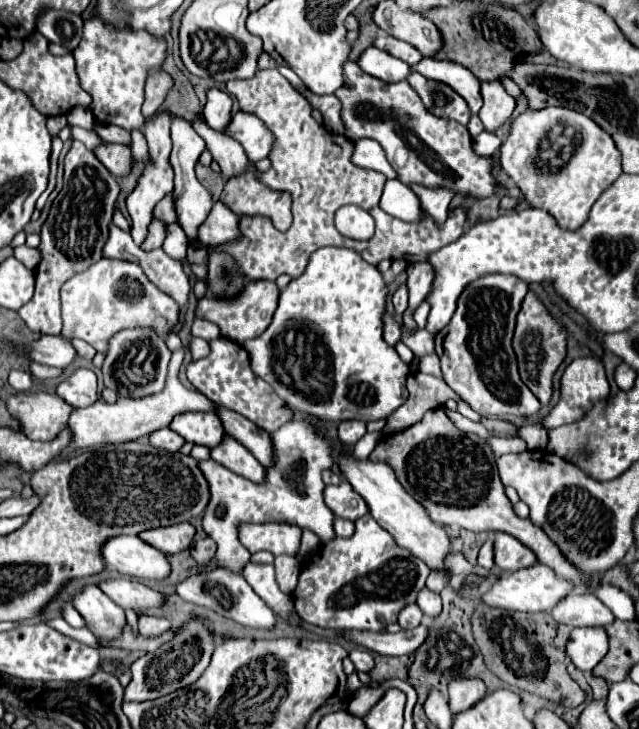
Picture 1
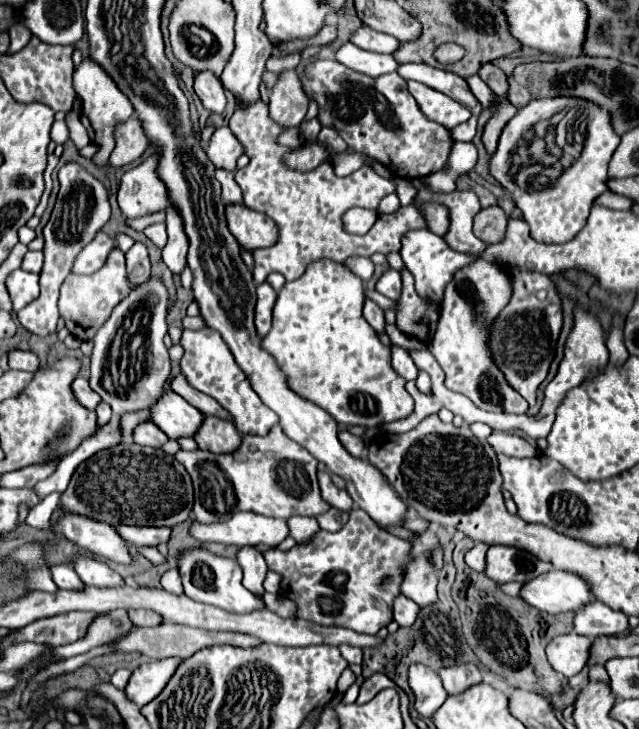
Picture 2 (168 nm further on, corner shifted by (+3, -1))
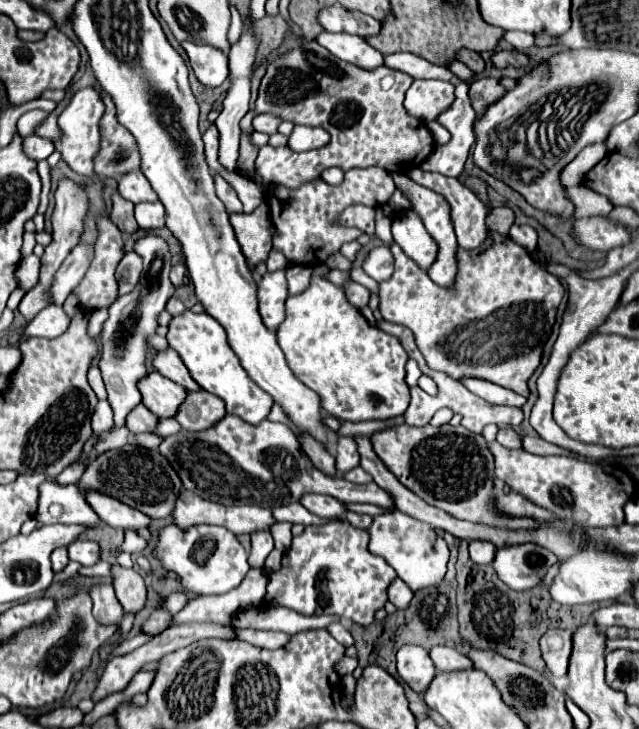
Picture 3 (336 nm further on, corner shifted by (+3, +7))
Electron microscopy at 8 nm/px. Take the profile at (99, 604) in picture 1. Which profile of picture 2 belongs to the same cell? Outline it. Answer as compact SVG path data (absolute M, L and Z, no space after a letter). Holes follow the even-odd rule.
M58 565L52 567L52 581L58 585L58 589L64 591L82 591L84 583L76 575L76 571L70 565Z

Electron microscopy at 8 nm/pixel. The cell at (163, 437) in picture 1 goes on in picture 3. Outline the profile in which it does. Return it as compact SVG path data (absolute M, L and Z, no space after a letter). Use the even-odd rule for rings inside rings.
M142 403L136 405L136 409L132 409L132 413L128 413L126 417L126 427L130 429L132 435L144 433L144 431L152 433L156 429L156 423L158 423L158 417L152 415Z

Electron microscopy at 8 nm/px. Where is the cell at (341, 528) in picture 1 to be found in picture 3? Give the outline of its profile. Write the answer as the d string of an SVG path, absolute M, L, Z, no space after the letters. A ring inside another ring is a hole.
M308 493L308 495L302 495L302 497L300 497L300 503L302 503L310 513L314 513L314 515L318 515L318 517L332 519L332 517L344 517L344 515L346 515L344 503L340 503L338 499L332 499L330 495Z

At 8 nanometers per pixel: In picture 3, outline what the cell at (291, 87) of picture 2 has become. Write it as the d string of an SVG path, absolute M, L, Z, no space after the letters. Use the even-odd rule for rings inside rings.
M258 115L258 117L254 117L254 129L260 131L260 133L266 133L266 135L274 135L280 123L282 121L278 117L274 117L274 115Z

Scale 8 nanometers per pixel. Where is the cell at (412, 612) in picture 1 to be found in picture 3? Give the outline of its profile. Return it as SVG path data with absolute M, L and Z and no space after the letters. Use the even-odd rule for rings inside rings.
M394 579L394 581L390 583L390 587L388 587L388 601L392 601L392 603L396 605L396 609L408 607L412 595L414 595L414 593L410 591L410 587L406 587L404 581L400 581L400 579Z

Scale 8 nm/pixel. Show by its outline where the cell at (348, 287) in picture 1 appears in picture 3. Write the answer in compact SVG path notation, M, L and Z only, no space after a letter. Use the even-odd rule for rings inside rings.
M326 265L314 267L310 287L286 301L286 321L278 327L276 335L278 345L286 355L288 367L306 387L318 393L322 409L340 421L386 421L404 415L410 405L410 387L404 381L404 365L408 361L404 347L396 337L372 327L364 315L352 307L348 299L344 299L344 291L322 277L328 271L330 269Z

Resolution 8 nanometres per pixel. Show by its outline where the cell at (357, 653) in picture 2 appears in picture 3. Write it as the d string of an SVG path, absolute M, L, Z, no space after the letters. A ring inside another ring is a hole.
M332 623L332 625L328 625L326 629L328 629L328 633L330 633L338 643L342 643L344 647L350 647L350 645L354 643L350 631L348 631L342 623Z

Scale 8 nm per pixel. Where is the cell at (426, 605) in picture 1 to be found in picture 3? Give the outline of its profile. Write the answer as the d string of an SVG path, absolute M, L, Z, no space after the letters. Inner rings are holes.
M394 509L376 515L372 519L372 525L368 527L368 535L370 535L368 551L384 557L386 563L412 591L418 591L420 587L432 587L440 583L440 579L444 579L450 549L446 541L440 535L436 535L436 531L428 523L416 521L414 517Z

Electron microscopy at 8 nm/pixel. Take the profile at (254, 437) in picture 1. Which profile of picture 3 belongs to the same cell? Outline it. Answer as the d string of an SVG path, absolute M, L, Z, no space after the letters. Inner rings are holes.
M174 349L156 351L154 357L152 357L152 365L154 365L154 369L156 369L160 375L172 379L174 383L182 385L184 389L192 389L192 391L198 391L198 389L200 389L198 383L190 377L186 365L182 363L180 355L178 355Z

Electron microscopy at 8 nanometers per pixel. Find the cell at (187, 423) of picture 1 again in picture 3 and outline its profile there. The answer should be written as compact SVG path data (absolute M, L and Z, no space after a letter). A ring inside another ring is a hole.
M158 371L146 373L140 379L138 389L142 393L142 403L160 419L174 417L176 407L180 407L180 403L184 401L184 395L186 395L184 387L162 377Z

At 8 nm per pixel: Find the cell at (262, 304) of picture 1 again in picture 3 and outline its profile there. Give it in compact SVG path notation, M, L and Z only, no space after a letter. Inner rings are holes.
M282 269L266 273L258 285L258 301L260 301L262 321L270 331L276 331L278 325L286 319L286 309L284 309L286 299L288 299L286 273Z

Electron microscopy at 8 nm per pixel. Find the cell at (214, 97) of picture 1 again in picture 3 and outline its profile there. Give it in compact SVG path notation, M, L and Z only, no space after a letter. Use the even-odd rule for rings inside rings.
M182 41L190 65L202 85L218 87L228 77L228 55L212 45Z

